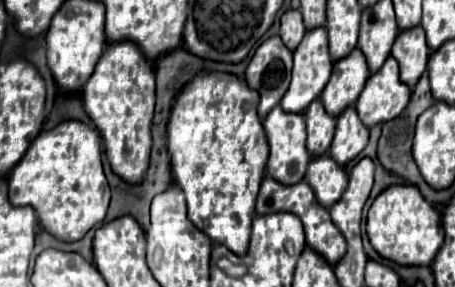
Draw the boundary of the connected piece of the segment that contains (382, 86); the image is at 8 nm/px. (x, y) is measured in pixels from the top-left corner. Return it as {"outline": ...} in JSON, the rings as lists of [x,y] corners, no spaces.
{"outline":[[[388,56],[386,64],[368,78],[360,98],[356,100],[356,108],[362,122],[372,128],[400,116],[408,102],[410,88],[400,80],[398,62]]]}

